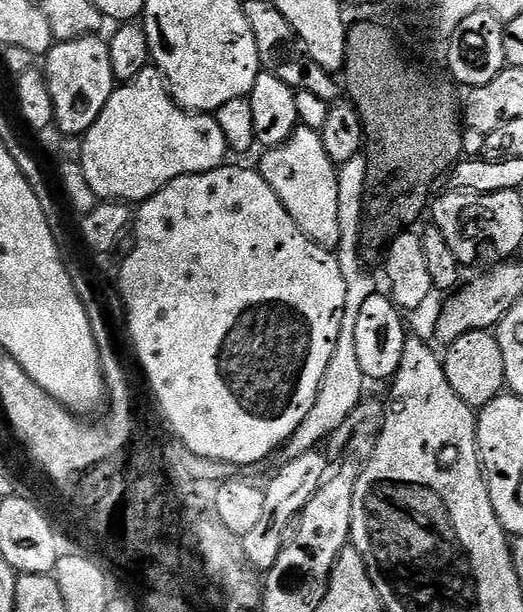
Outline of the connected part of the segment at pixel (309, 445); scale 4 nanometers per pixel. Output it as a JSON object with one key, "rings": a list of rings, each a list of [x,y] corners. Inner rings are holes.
{"rings":[[[364,153],[355,156],[355,160],[349,160],[347,164],[340,166],[337,171],[337,179],[339,180],[341,239],[335,253],[339,264],[339,272],[343,272],[343,280],[347,284],[347,304],[345,305],[343,320],[339,328],[339,340],[335,344],[335,352],[331,352],[331,364],[327,364],[327,372],[323,376],[323,380],[319,384],[319,392],[315,396],[315,404],[311,408],[311,412],[307,412],[307,416],[303,416],[303,424],[299,424],[299,428],[295,428],[295,432],[286,440],[279,451],[280,457],[286,462],[303,456],[303,452],[311,452],[318,449],[322,444],[328,443],[332,439],[333,433],[341,426],[344,426],[346,420],[351,416],[351,412],[355,412],[355,408],[360,406],[366,397],[365,385],[367,385],[367,379],[363,368],[359,368],[359,355],[355,348],[355,327],[359,321],[359,311],[363,309],[363,304],[366,300],[371,300],[373,294],[378,293],[379,286],[377,286],[376,280],[373,279],[372,272],[365,267],[364,260],[366,261],[366,259],[363,257],[362,250],[361,221],[365,215],[365,181],[367,180],[367,160]]]}

